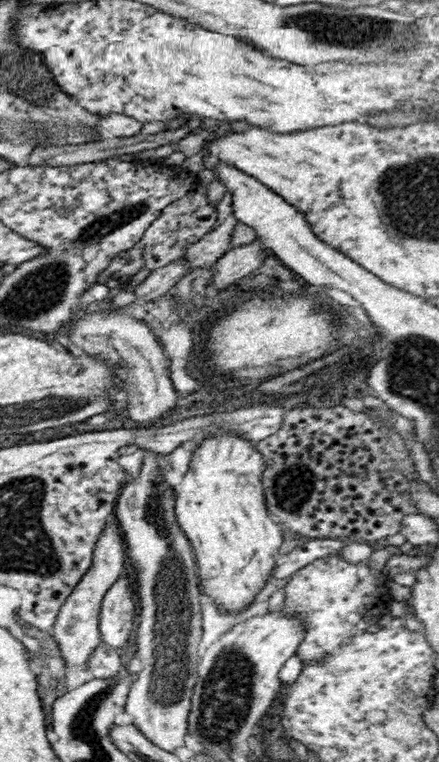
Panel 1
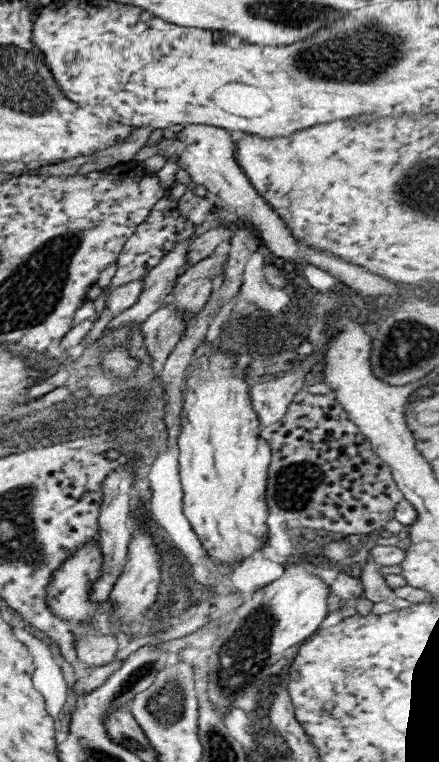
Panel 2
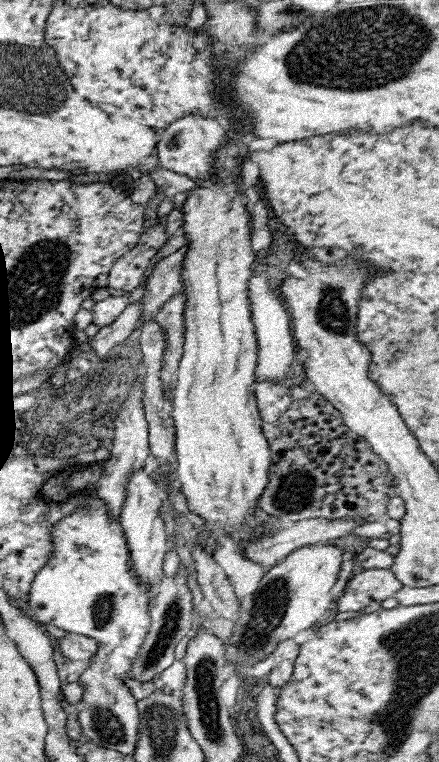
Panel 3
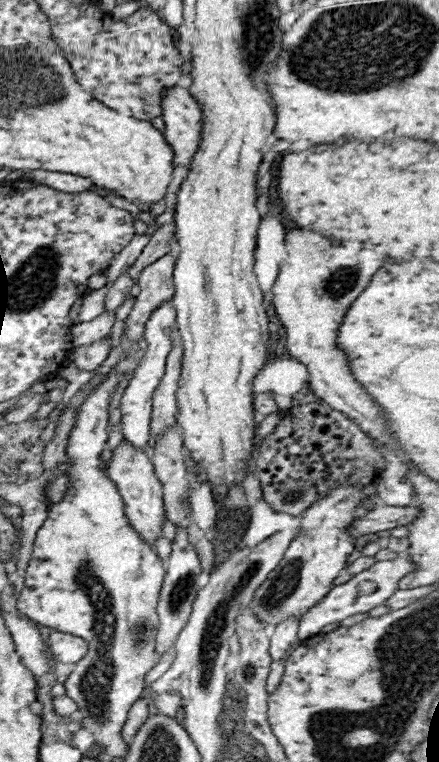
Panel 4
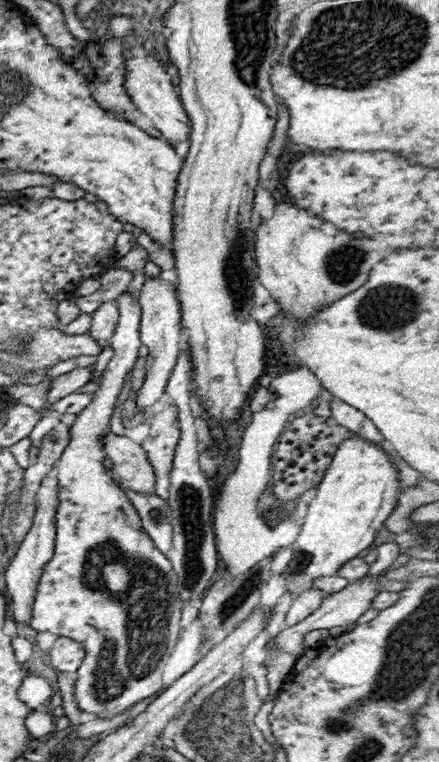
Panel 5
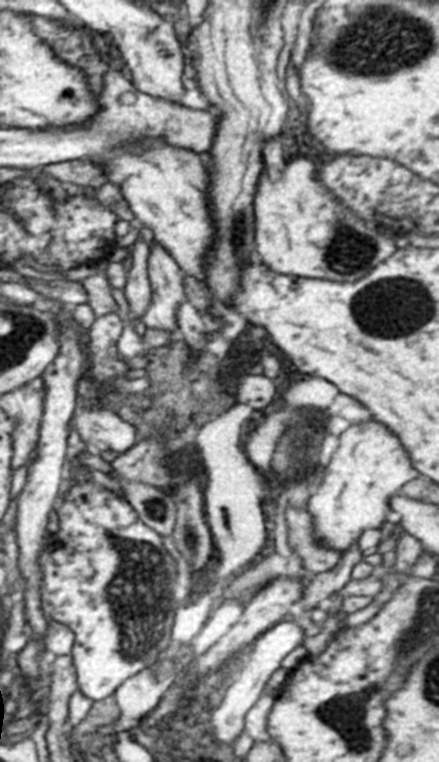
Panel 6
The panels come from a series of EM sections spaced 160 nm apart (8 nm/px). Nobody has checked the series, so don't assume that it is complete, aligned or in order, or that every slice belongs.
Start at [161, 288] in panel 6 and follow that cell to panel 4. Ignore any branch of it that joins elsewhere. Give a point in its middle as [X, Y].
[136, 402]

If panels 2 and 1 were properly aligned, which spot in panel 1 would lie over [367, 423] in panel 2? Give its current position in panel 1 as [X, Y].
[369, 435]

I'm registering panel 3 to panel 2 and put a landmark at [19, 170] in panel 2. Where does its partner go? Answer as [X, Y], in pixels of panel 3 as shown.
[19, 170]

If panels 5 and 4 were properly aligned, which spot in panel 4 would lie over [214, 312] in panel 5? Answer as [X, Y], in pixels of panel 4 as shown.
[216, 308]

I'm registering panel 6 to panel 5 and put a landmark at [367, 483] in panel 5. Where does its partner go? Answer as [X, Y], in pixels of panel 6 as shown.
[367, 482]

